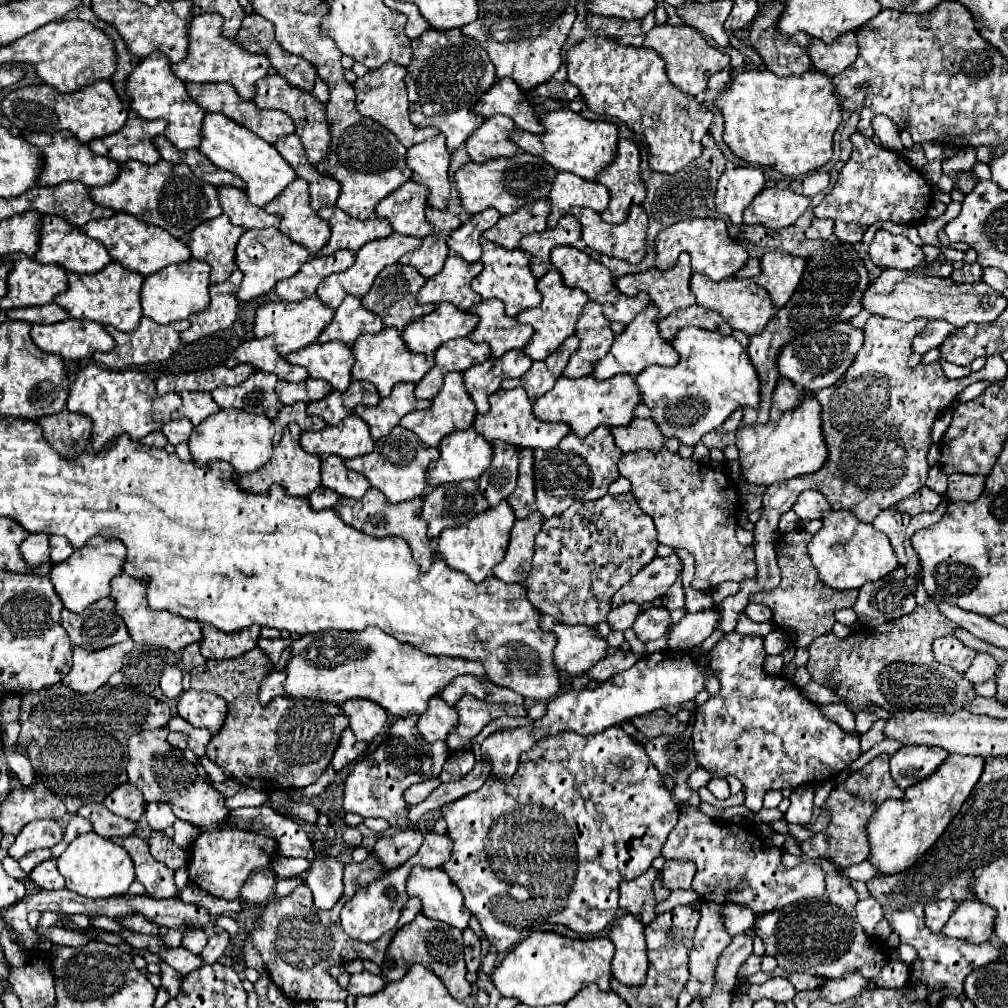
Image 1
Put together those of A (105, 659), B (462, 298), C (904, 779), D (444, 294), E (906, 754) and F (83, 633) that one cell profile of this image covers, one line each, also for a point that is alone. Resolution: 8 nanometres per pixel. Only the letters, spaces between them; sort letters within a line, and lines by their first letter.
A
B D
C E
F

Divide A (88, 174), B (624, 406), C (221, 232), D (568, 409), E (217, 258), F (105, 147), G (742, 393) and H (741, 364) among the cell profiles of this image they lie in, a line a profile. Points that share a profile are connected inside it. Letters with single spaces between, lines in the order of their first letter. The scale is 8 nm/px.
A
B D
C E
F
G H

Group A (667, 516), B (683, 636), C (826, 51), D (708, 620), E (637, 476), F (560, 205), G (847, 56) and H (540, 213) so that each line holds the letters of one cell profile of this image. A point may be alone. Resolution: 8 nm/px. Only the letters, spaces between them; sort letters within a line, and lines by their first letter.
A E
B D
C G
F
H

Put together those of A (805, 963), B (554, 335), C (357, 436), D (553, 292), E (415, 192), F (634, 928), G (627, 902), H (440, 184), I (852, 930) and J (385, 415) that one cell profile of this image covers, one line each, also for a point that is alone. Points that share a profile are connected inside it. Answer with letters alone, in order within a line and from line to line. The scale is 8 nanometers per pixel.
A I
B D
C
E
F
G
H
J

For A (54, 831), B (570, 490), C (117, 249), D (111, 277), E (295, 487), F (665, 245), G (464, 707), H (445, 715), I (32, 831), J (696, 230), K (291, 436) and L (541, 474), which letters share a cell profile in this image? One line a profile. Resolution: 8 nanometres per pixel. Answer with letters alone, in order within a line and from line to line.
A I
B L
C
D
E K
F J
G
H

